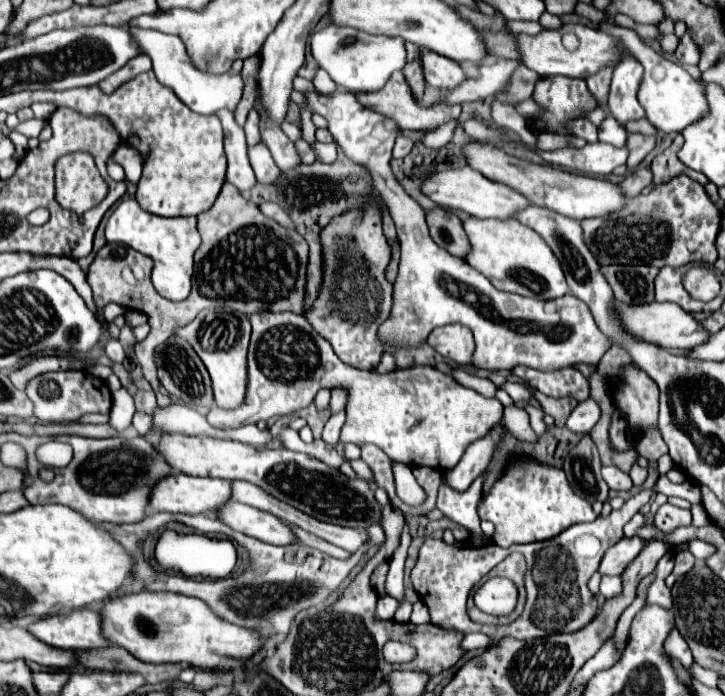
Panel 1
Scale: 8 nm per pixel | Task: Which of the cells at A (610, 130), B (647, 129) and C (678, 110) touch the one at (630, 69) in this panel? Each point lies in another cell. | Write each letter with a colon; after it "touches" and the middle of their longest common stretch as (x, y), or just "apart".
A: touches (616, 120)
B: touches (633, 120)
C: touches (640, 83)

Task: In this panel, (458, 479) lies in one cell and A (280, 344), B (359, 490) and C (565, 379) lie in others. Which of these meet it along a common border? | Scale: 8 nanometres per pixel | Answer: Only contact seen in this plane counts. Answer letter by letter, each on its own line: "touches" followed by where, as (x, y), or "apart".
A: touches (469, 446)
B: apart
C: apart

